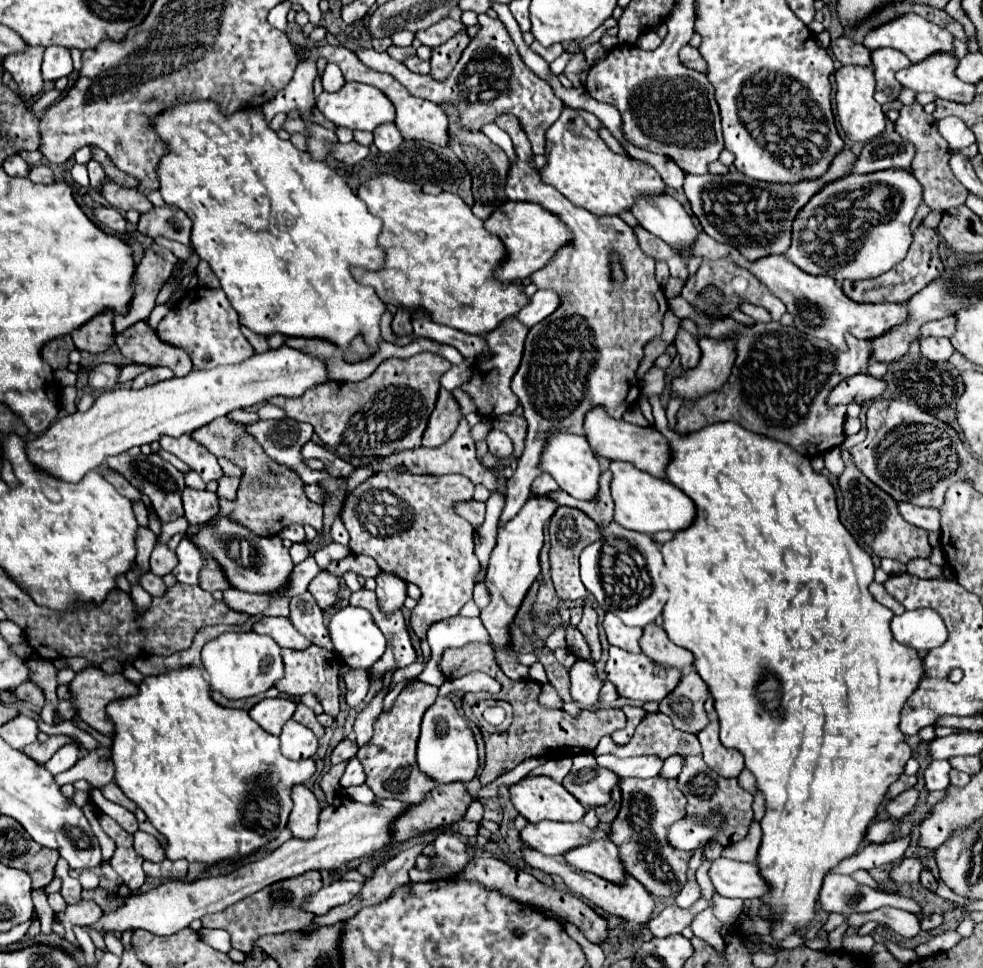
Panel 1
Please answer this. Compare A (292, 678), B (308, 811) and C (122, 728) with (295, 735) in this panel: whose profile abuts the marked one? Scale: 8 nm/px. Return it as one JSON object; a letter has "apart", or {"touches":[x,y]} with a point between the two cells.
{"A":"apart","B":"apart","C":{"touches":[290,757]}}

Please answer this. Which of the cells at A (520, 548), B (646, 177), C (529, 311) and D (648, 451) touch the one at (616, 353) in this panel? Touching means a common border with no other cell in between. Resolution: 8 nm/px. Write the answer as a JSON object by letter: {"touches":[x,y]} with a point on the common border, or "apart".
{"A":{"touches":[516,513]},"B":{"touches":[572,201]},"C":{"touches":[553,310]},"D":{"touches":[607,413]}}

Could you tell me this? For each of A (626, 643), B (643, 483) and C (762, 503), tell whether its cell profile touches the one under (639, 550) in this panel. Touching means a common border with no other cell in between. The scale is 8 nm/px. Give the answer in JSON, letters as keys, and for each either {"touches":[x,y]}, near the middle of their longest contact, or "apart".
{"A":{"touches":[623,622]},"B":{"touches":[629,529]},"C":{"touches":[662,578]}}

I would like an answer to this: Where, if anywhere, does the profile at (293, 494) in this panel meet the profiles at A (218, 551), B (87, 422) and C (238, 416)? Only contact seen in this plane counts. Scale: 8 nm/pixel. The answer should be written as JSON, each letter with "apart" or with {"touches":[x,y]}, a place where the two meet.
{"A":{"touches":[247,527]},"B":{"touches":[208,423]},"C":{"touches":[235,421]}}

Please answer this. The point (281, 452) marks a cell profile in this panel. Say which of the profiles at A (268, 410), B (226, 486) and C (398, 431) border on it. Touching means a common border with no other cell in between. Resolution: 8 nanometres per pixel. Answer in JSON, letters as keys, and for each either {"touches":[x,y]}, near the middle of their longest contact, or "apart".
{"A":{"touches":[273,418]},"B":"apart","C":{"touches":[302,421]}}

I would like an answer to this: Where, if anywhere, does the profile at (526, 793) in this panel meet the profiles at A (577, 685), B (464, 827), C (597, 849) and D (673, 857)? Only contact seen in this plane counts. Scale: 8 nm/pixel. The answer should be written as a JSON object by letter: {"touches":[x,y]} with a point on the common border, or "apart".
{"A":"apart","B":"apart","C":"apart","D":"apart"}

